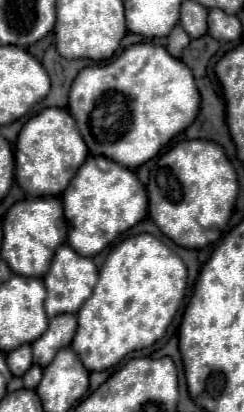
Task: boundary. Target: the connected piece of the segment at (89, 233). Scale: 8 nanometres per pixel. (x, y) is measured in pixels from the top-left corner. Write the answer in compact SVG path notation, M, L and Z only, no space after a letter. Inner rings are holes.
M89 156L61 198L65 218L69 222L67 242L81 256L95 256L121 232L129 230L147 216L145 186L139 182L133 170L117 166L117 162L105 156Z

